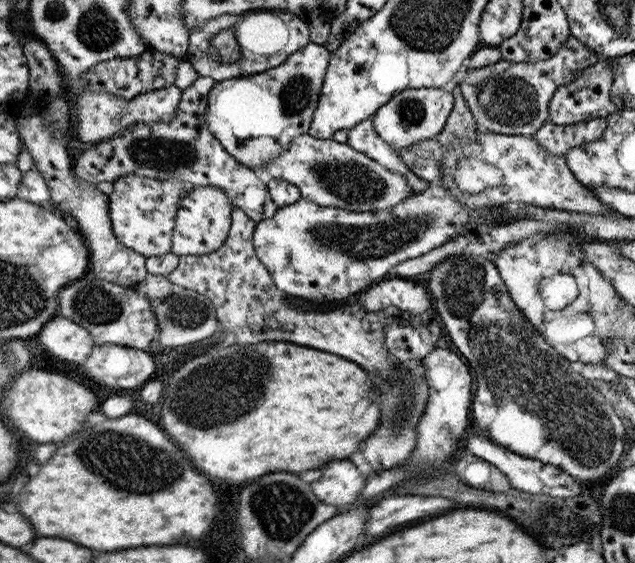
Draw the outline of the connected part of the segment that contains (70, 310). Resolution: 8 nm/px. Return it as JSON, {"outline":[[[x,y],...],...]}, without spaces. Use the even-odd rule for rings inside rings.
{"outline":[[[93,272],[61,290],[60,315],[85,328],[97,345],[116,344],[144,351],[159,339],[160,325],[153,312],[153,302],[132,288],[97,278]]]}

